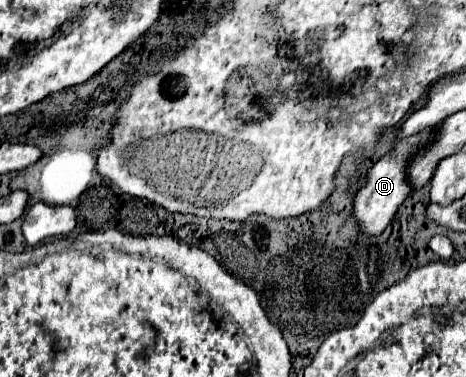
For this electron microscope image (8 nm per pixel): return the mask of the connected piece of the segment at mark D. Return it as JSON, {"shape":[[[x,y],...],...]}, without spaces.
{"shape":[[[424,130],[420,134],[414,134],[410,138],[402,138],[394,152],[390,152],[388,156],[380,158],[358,182],[358,194],[354,196],[354,206],[352,206],[352,214],[356,224],[360,226],[360,232],[366,236],[378,236],[380,230],[384,230],[386,226],[390,226],[392,218],[396,216],[398,208],[402,206],[402,202],[406,200],[406,196],[410,194],[410,186],[404,174],[406,168],[406,160],[416,152],[416,148],[424,146],[430,140],[430,132],[432,130]]]}

